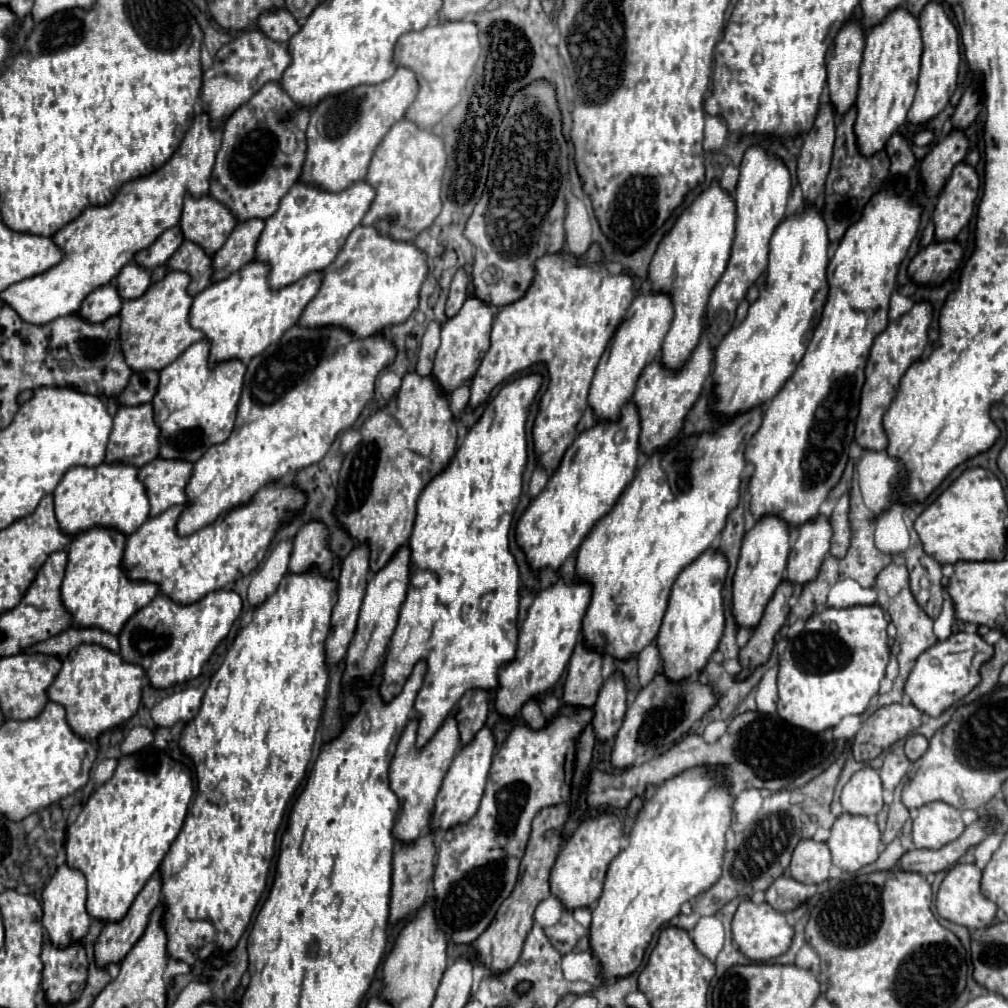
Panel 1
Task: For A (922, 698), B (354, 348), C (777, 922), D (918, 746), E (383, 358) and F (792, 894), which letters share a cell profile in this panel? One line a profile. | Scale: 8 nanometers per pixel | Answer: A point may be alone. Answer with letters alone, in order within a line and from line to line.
A
B E
C
D
F

